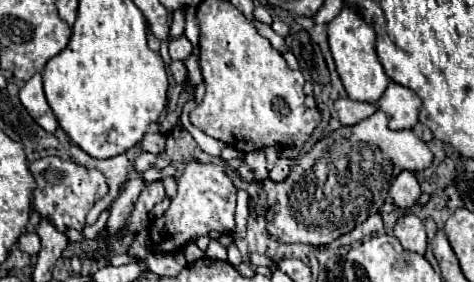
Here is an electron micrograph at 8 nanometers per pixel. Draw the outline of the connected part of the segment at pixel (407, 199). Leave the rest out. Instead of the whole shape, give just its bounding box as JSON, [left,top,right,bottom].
[389,172,421,208]

